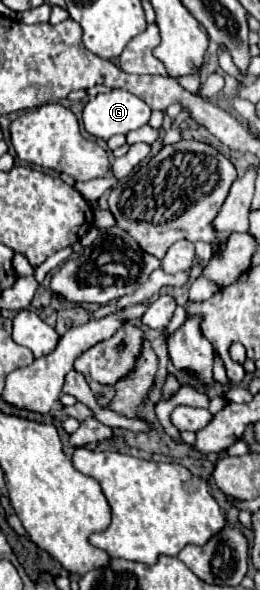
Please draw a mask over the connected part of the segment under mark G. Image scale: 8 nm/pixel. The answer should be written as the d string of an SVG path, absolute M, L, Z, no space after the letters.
M125 90L97 94L85 104L83 126L95 136L109 140L115 134L129 134L149 122L151 108L137 96Z

